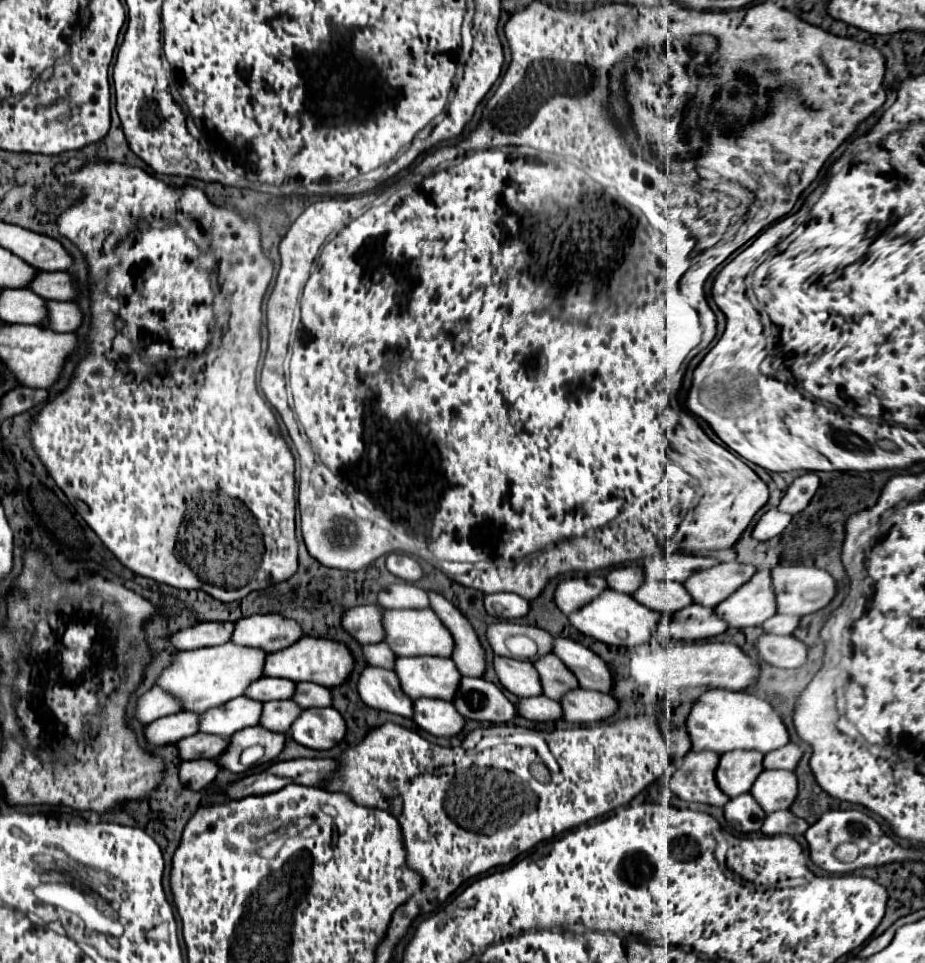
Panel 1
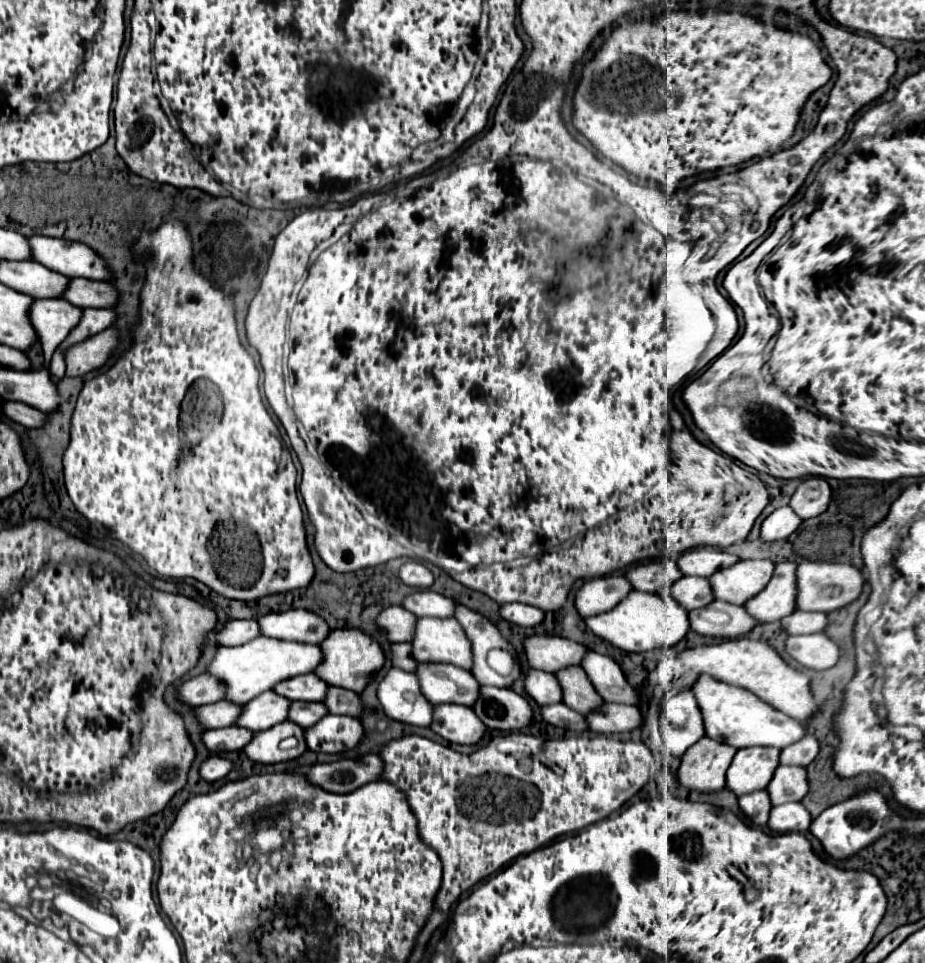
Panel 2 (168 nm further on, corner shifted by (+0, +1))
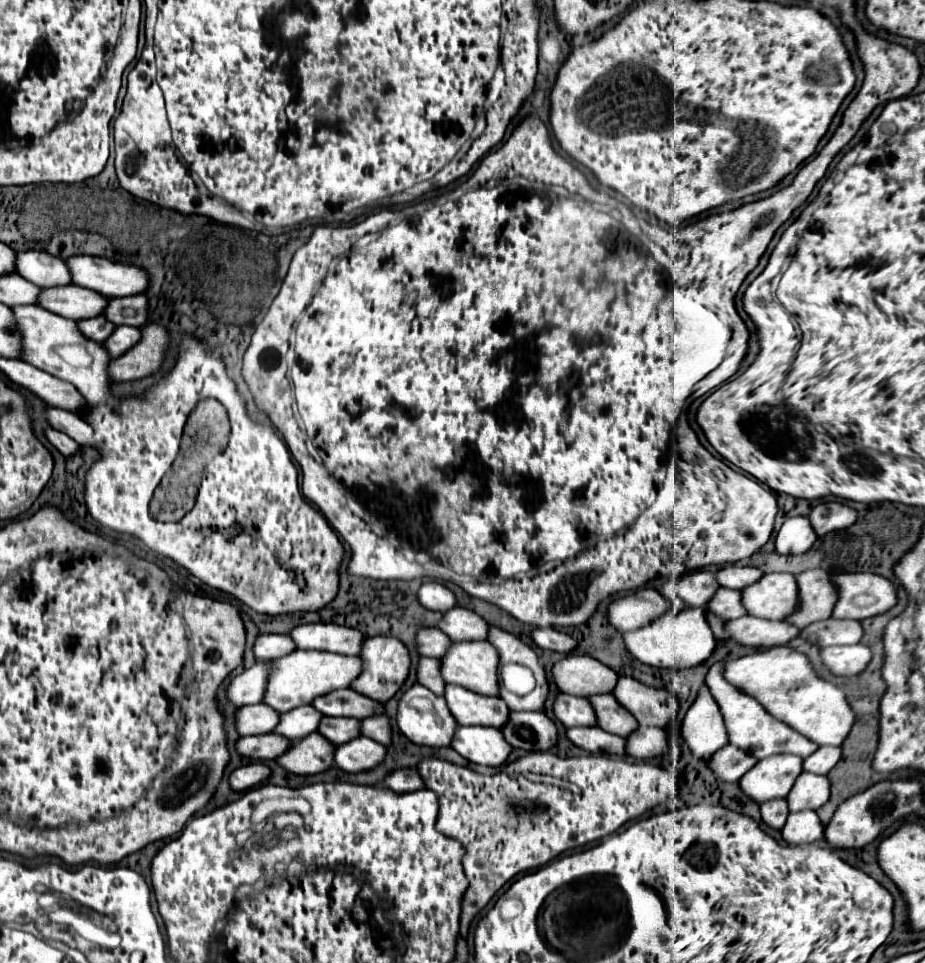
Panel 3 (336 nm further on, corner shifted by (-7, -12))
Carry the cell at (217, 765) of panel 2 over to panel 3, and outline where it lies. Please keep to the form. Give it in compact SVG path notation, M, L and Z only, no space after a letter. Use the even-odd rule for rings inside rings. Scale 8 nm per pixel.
M252 763L252 765L240 767L232 773L230 785L234 791L248 791L248 789L260 785L262 781L266 781L270 777L270 773L272 771L264 763Z

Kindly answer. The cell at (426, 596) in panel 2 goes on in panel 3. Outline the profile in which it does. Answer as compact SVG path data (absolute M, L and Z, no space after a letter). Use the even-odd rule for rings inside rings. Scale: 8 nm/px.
M454 607L444 615L438 629L442 629L452 641L486 641L488 623L474 611L464 607Z

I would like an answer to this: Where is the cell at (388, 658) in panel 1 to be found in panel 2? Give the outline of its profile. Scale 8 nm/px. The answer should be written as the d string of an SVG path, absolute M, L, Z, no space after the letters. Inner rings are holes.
M391 644L391 664L405 672L413 672L417 662L411 656L411 646L409 644Z

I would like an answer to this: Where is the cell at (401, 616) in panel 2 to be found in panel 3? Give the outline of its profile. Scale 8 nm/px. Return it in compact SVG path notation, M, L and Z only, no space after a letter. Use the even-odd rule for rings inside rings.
M428 627L428 629L420 629L420 633L416 635L416 645L420 655L424 657L438 657L444 655L444 651L448 651L448 635L444 635L440 629L436 627Z

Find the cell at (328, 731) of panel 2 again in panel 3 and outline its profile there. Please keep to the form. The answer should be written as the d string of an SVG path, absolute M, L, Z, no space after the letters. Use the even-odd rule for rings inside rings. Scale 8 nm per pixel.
M364 735L336 747L336 765L348 773L370 771L376 765L380 765L384 757L386 757L386 747Z

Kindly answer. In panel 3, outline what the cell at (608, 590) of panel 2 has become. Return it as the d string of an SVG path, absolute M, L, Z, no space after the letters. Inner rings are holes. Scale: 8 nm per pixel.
M638 589L636 593L630 593L626 597L616 599L608 605L608 621L618 631L632 631L636 627L646 627L656 619L656 615L664 615L664 611L682 611L688 607L684 601L672 603L670 599L664 599L656 589Z

